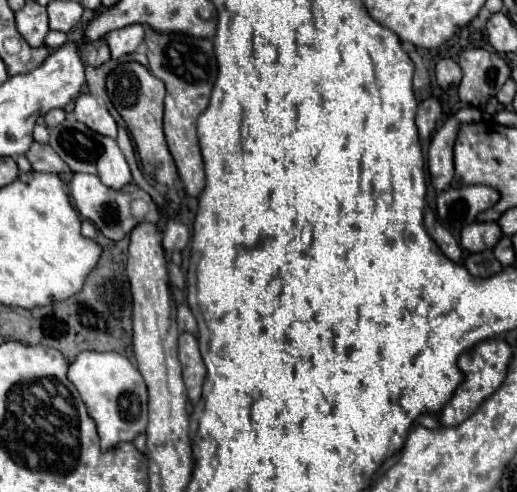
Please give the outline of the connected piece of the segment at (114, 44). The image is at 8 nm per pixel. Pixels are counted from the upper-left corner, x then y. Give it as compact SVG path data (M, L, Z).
M130 24L130 26L114 30L106 36L112 58L120 58L124 54L134 52L142 44L142 40L144 40L144 26L142 24Z

